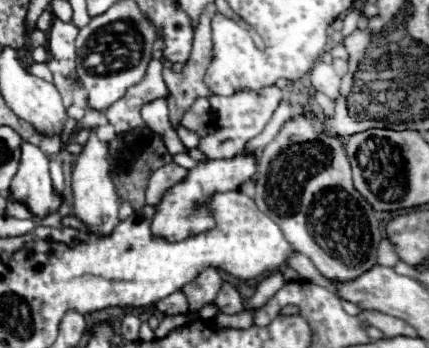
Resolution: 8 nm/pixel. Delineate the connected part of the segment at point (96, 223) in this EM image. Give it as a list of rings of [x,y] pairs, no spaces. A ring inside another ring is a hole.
[[[91,130],[89,142],[83,146],[83,152],[77,156],[77,164],[73,168],[73,208],[75,216],[83,222],[89,234],[97,234],[99,238],[109,236],[115,226],[119,224],[119,200],[115,186],[109,178],[109,162],[107,162],[107,142],[101,142],[95,136],[95,130]]]

